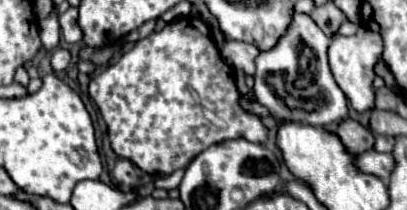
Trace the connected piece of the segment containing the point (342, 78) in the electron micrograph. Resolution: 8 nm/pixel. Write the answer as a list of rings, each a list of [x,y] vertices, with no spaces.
[[[360,27],[360,33],[346,37],[340,33],[334,33],[330,39],[330,47],[328,47],[328,59],[330,59],[330,69],[332,75],[338,83],[338,87],[346,93],[346,97],[350,99],[350,105],[364,113],[366,109],[374,107],[374,89],[372,89],[372,79],[374,79],[374,65],[382,55],[382,41],[378,33],[372,33],[366,27]]]

